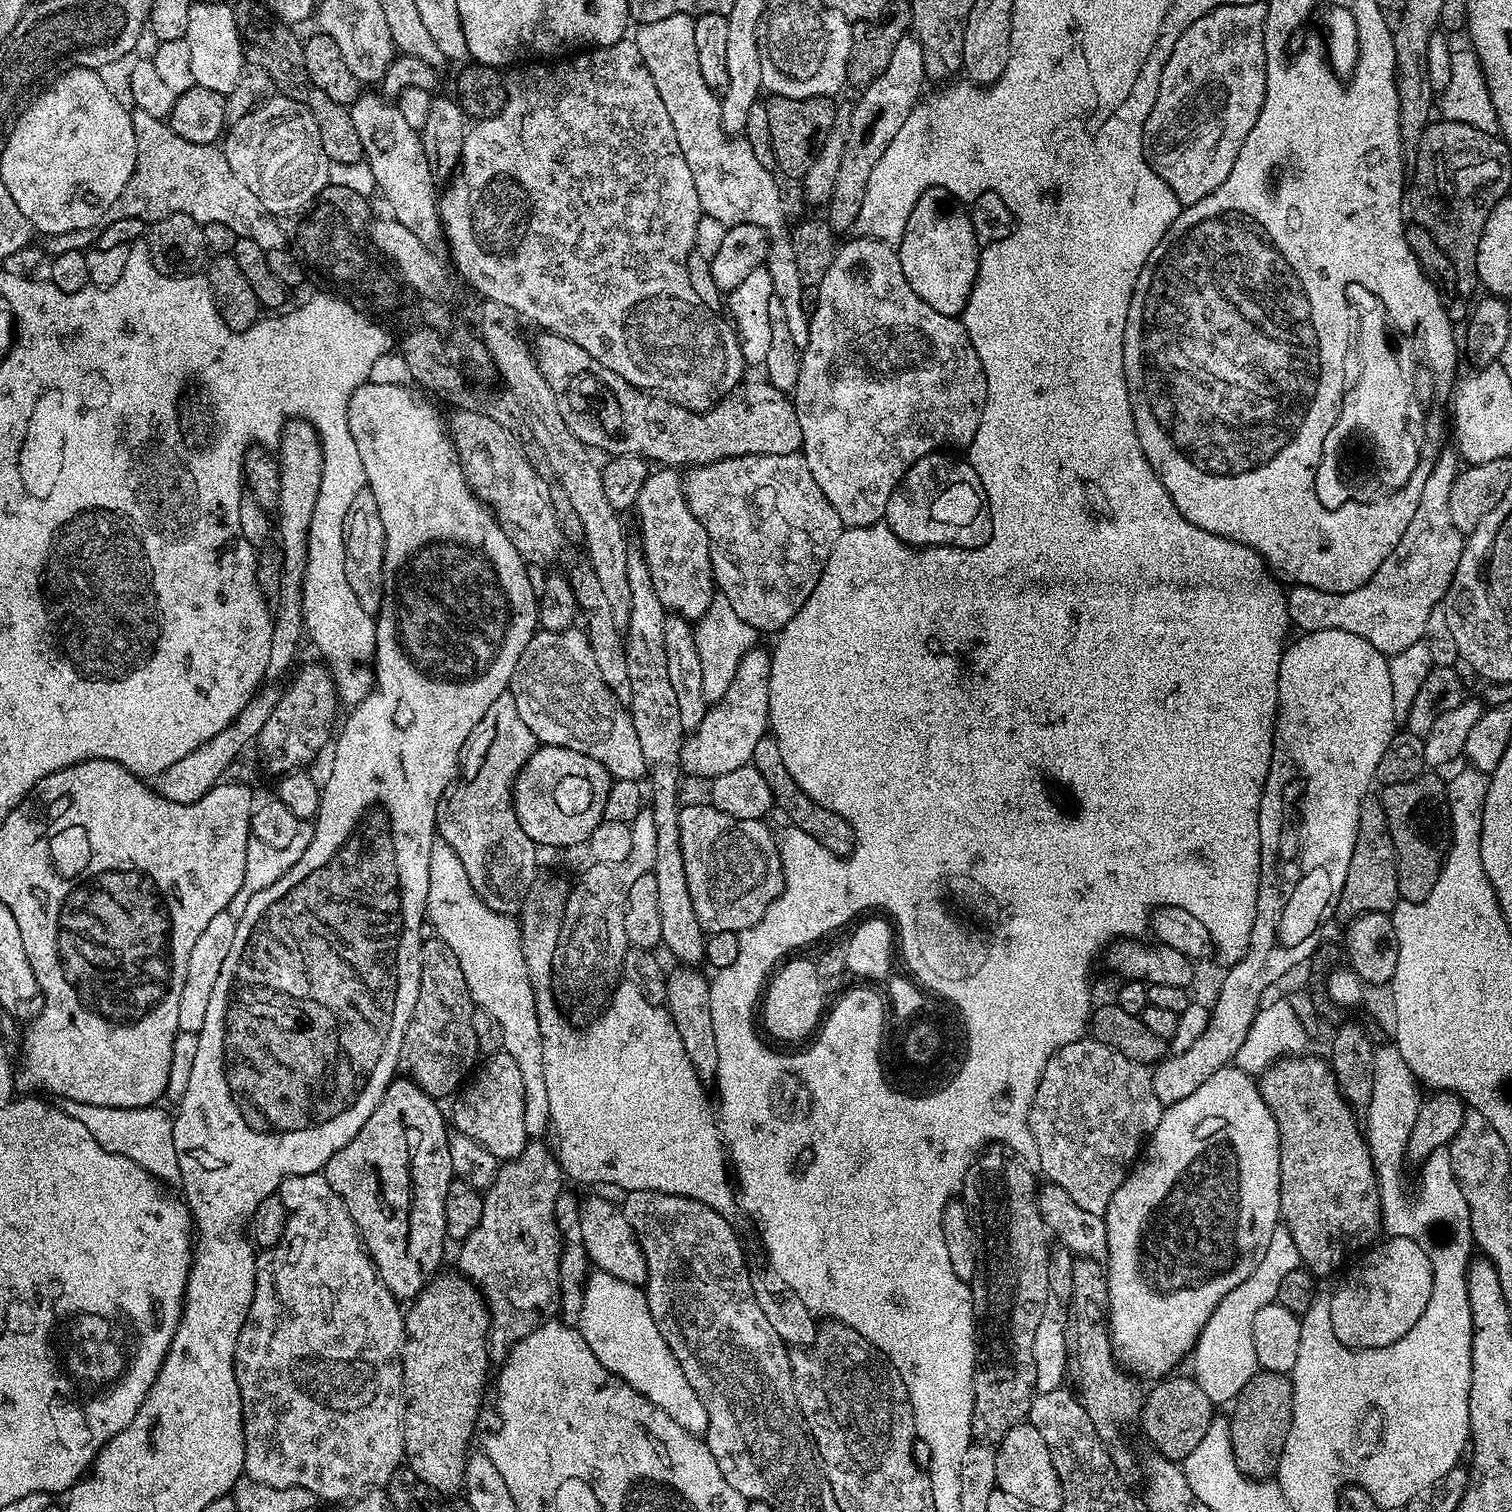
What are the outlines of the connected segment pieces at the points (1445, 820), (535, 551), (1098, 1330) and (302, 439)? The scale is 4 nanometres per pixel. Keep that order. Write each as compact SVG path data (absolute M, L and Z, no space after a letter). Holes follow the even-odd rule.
M1425 774L1410 782L1386 784L1379 793L1390 826L1390 838L1394 838L1400 900L1410 904L1420 904L1431 894L1448 854L1452 819L1445 781L1436 776L1439 775Z
M470 409L456 410L452 412L446 420L446 427L452 437L452 445L456 447L456 452L460 456L460 464L464 468L464 476L468 480L468 487L473 494L479 498L486 508L491 508L492 515L502 526L506 538L514 542L514 550L529 565L552 564L564 552L566 537L562 527L562 522L556 517L556 512L550 506L549 495L545 483L533 466L527 461L522 449L510 436L510 432L488 418L486 414L474 412Z
M1076 1258L1073 1262L1074 1282L1073 1296L1070 1301L1072 1307L1072 1320L1070 1324L1070 1348L1074 1353L1074 1366L1076 1362L1076 1385L1075 1391L1078 1393L1080 1405L1090 1414L1090 1422L1094 1422L1094 1428L1098 1438L1103 1442L1118 1470L1118 1474L1123 1478L1125 1484L1136 1486L1142 1480L1142 1468L1138 1463L1138 1456L1131 1452L1124 1445L1124 1436L1120 1431L1128 1423L1135 1421L1139 1417L1140 1409L1144 1406L1145 1389L1140 1389L1141 1381L1133 1373L1125 1370L1116 1359L1116 1351L1112 1348L1112 1336L1108 1332L1108 1270L1103 1263Z
M289 419L279 429L280 452L280 507L278 509L278 546L284 551L284 581L280 607L272 621L270 638L270 662L266 666L264 680L276 682L279 676L289 675L288 667L296 660L296 651L300 648L300 639L306 636L304 611L302 610L302 590L304 589L304 571L308 561L308 531L314 518L314 502L322 486L322 466L324 448L320 444L320 434L307 420ZM280 516L280 520L279 520ZM288 672L288 673L287 673Z

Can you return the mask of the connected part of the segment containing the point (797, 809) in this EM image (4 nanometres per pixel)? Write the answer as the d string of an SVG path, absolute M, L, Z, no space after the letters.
M765 734L760 739L758 746L754 746L754 754L750 763L758 770L758 774L762 774L762 778L766 778L766 786L770 786L770 794L775 807L781 808L788 815L787 823L791 827L806 830L806 834L810 834L810 838L814 838L814 842L822 842L822 846L826 850L830 850L833 856L843 858L852 855L852 851L856 849L856 835L852 824L846 822L846 818L834 814L834 810L826 810L826 806L814 802L814 798L810 798L810 794L806 794L802 790L802 786L798 786L798 782L794 782L790 770L786 770L780 741L775 736Z

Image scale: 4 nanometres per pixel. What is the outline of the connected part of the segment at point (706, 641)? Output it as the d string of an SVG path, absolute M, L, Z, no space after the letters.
M718 594L713 598L706 610L706 614L702 614L695 623L694 631L696 645L698 646L698 658L702 661L702 690L709 702L715 702L726 694L726 690L730 690L730 682L734 682L734 674L738 674L738 666L742 662L744 655L751 648L757 647L758 633L755 628L750 626L750 622L742 622L742 618L738 618L734 606L730 606L730 602L722 594Z

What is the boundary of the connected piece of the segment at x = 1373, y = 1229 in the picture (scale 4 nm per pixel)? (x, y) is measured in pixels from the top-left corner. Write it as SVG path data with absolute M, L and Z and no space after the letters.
M1308 1055L1285 1056L1276 1061L1259 1077L1258 1083L1262 1102L1270 1106L1270 1114L1274 1114L1274 1122L1278 1126L1280 1218L1283 1227L1290 1230L1294 1246L1298 1246L1301 1265L1313 1276L1323 1278L1331 1272L1339 1273L1345 1267L1347 1256L1355 1257L1380 1236L1380 1191L1376 1181L1376 1163L1368 1149L1361 1121L1360 1124L1356 1121L1357 1113L1340 1093L1331 1063Z

